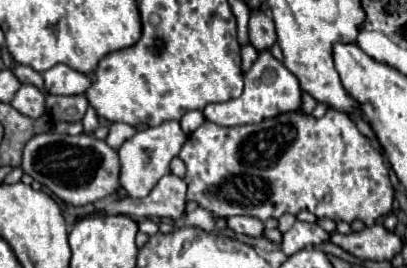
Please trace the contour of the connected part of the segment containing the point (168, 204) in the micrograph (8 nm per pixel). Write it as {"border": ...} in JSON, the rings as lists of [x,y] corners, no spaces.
{"border":[[[167,173],[163,175],[151,193],[143,199],[121,199],[121,201],[101,201],[93,215],[81,215],[79,219],[99,217],[99,215],[131,215],[131,217],[169,217],[181,219],[185,209],[187,185],[181,177]]]}

